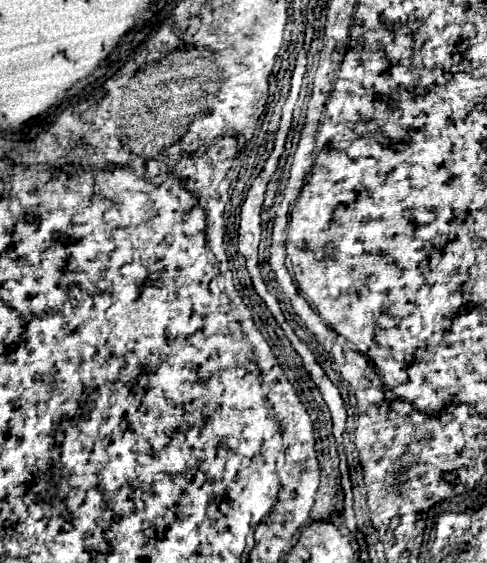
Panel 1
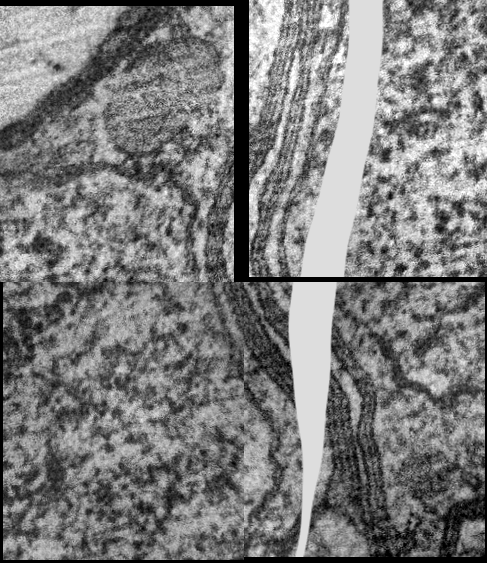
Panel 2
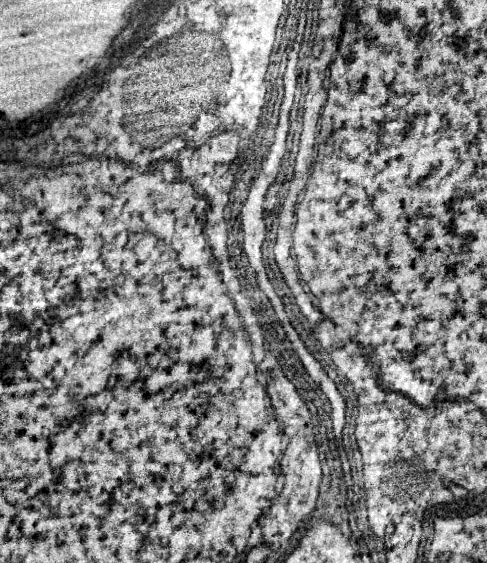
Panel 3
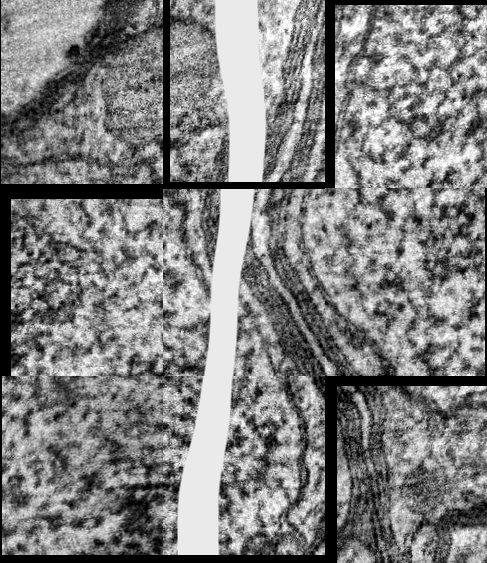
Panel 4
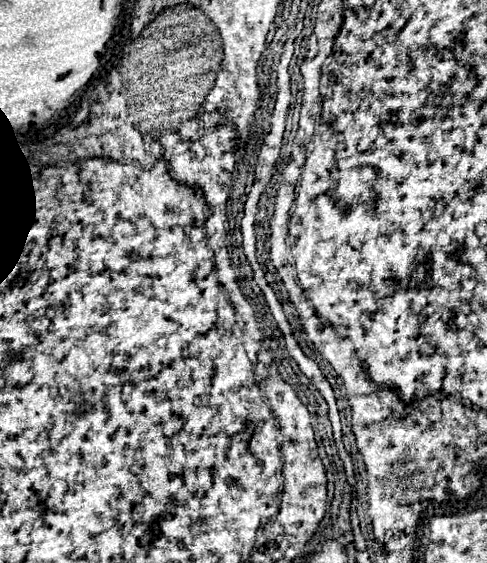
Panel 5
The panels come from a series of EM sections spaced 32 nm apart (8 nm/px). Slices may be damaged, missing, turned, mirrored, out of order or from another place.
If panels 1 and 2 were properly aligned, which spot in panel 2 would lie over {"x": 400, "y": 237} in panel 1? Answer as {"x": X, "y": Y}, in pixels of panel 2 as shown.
{"x": 428, "y": 231}

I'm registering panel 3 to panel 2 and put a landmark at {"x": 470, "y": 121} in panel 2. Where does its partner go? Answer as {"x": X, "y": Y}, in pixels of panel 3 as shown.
{"x": 437, "y": 131}

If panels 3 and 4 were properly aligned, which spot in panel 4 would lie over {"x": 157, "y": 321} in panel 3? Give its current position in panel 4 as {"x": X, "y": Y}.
{"x": 160, "y": 334}

